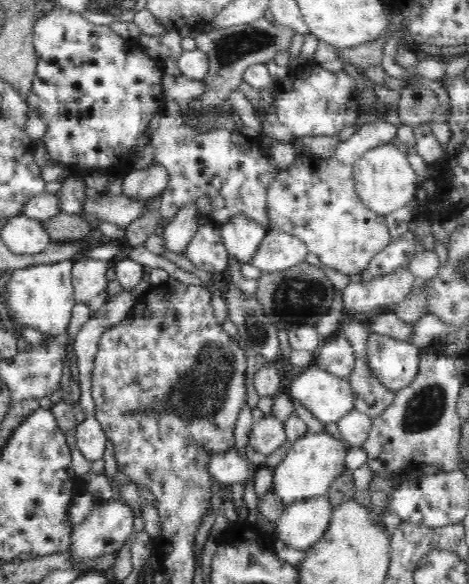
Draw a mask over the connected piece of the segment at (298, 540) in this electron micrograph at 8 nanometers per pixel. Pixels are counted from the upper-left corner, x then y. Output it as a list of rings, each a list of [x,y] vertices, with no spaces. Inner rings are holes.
[[[326,496],[295,504],[278,519],[277,536],[288,547],[310,550],[323,539],[334,509]]]

